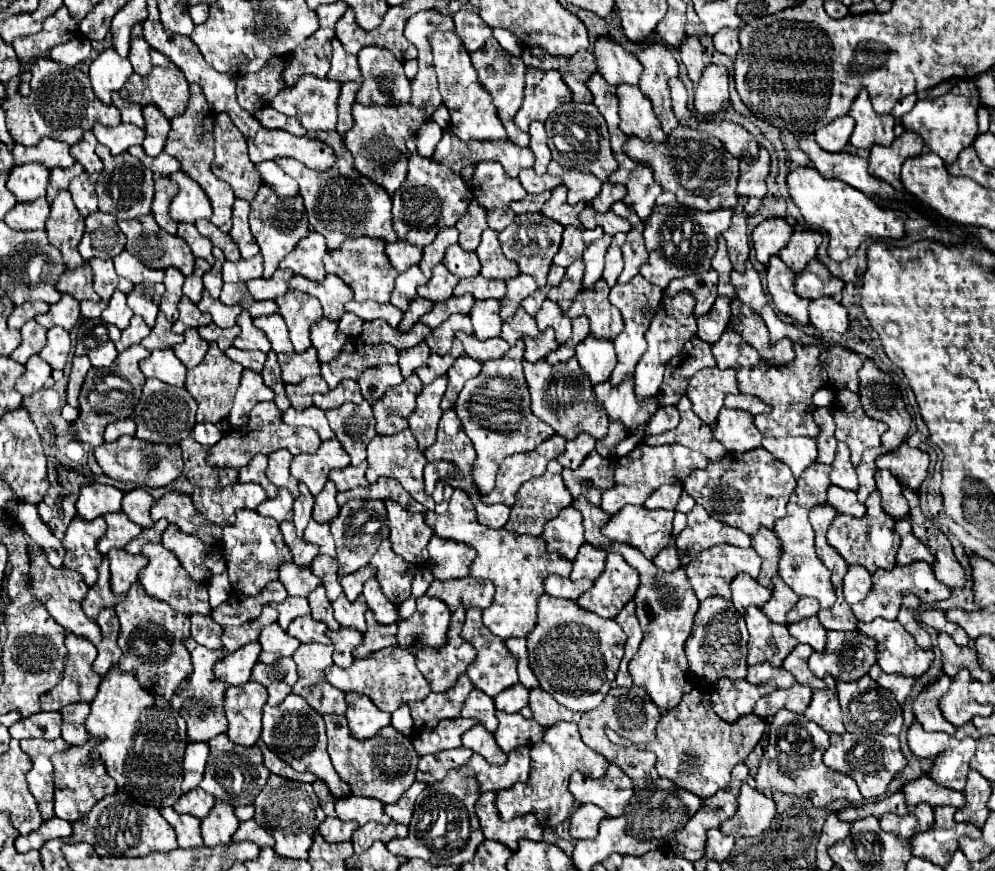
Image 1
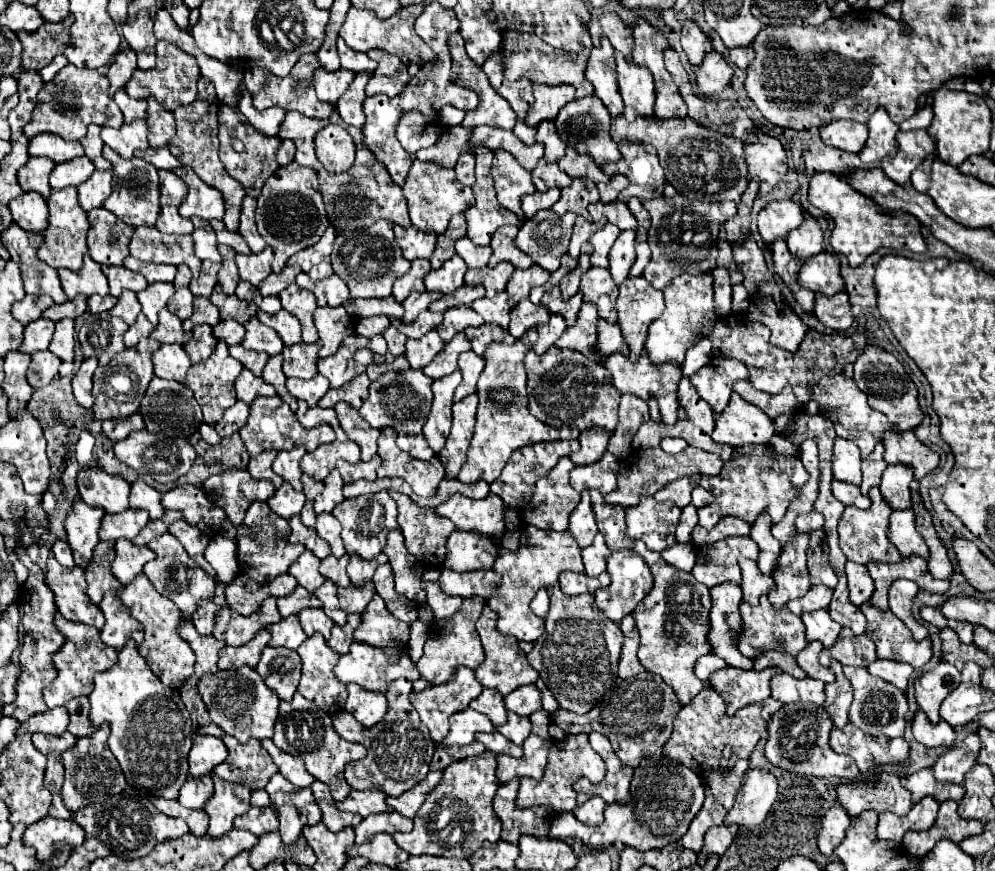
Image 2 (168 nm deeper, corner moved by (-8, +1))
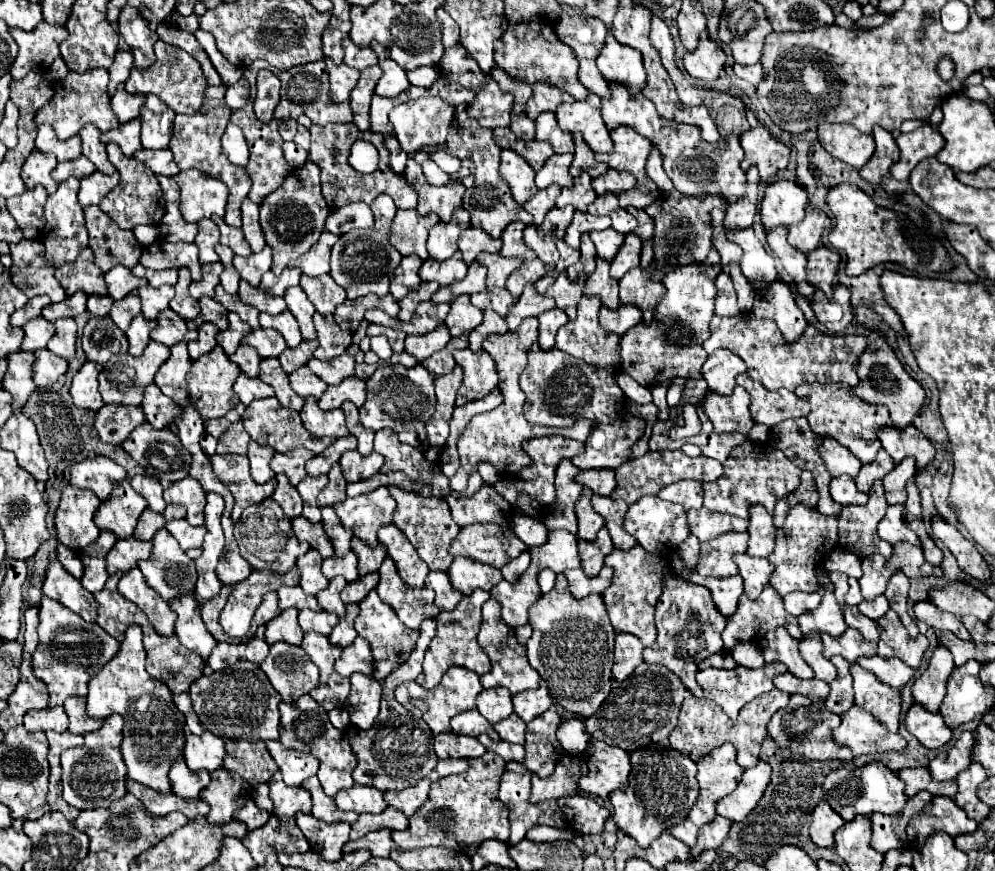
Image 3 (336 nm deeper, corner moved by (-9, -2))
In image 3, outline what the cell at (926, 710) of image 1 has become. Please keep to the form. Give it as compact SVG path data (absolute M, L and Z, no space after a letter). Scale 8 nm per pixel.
M939 646L929 660L929 668L911 686L915 702L935 714L939 710L939 704L945 698L947 680L949 680L949 674L953 672L953 668L955 666L953 666L951 652L943 646Z

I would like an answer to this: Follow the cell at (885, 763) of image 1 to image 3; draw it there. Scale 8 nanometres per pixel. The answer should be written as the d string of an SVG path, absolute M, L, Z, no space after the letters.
M857 706L841 716L841 726L833 732L833 740L839 746L849 746L853 756L869 752L901 752L907 748L901 734L891 734L873 720L869 712L863 712Z

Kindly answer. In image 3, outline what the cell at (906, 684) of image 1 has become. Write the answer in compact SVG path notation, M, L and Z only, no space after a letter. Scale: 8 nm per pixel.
M871 656L871 658L861 658L857 664L869 672L873 672L883 684L901 690L913 676L913 668L909 668L905 662L897 658L881 658L881 656Z

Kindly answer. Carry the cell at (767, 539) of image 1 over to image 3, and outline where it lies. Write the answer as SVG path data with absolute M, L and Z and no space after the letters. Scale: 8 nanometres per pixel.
M761 506L751 508L751 518L749 518L749 548L747 554L755 558L767 558L773 548L775 548L775 526L773 526L773 516L765 512Z

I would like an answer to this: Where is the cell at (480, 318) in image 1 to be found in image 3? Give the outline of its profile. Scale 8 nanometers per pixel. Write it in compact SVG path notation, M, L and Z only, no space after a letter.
M495 288L495 290L483 290L479 294L471 296L471 304L477 306L479 310L495 310L501 318L507 316L509 306L513 304L513 296L505 288Z

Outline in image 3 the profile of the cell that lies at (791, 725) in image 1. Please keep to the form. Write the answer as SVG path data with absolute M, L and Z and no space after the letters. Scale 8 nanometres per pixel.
M793 696L793 700L785 708L773 714L767 726L767 734L777 742L779 748L801 754L807 760L845 760L849 762L853 758L849 748L841 748L833 742L833 730L837 728L837 724L841 724L839 716L829 712L823 704L813 704L813 702L805 704L805 700L797 700L797 696Z

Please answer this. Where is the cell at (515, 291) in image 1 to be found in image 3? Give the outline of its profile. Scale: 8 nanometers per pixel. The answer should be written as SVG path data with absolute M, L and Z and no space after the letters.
M541 260L523 262L521 268L517 268L517 272L513 272L513 276L509 276L505 288L511 292L513 298L519 298L525 284L535 284L535 282L537 282L539 278L543 278L547 272L551 272L551 268L545 266Z

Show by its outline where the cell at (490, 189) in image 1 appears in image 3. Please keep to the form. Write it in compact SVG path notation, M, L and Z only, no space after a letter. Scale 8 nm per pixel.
M511 150L501 152L499 176L509 184L513 200L519 206L523 206L537 192L537 186L533 182L535 170L529 168L529 164L525 164L525 160L521 160L521 156L515 156Z

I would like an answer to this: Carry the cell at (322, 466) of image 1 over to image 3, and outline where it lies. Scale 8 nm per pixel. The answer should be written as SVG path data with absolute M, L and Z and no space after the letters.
M345 436L341 440L335 440L325 452L313 456L307 462L307 474L309 476L323 476L323 474L327 474L331 470L331 466L339 462L343 452L355 450L355 448L357 448L357 438L355 436Z

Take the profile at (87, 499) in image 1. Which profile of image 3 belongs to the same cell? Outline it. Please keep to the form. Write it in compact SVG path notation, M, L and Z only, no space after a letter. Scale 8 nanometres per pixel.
M97 456L93 460L83 460L71 468L71 484L83 490L91 490L99 500L109 500L113 486L121 484L127 472L109 458Z

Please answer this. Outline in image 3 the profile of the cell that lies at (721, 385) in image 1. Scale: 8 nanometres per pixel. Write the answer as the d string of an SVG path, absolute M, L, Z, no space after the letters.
M713 352L705 360L701 374L709 390L721 396L731 396L735 388L735 378L739 374L745 374L745 362L739 356L733 356L733 352Z

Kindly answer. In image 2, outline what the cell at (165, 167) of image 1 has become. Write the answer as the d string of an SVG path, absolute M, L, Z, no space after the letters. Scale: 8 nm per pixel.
M160 147L160 149L146 149L146 151L140 151L138 153L144 161L148 161L148 163L152 163L156 169L168 169L168 171L172 171L172 169L176 169L176 167L180 167L180 161L168 151L168 147Z

